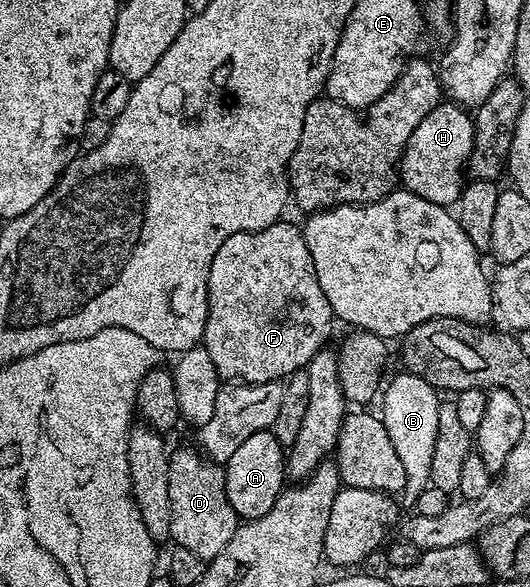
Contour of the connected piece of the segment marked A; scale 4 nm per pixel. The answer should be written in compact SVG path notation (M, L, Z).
M269 430L246 438L224 466L224 485L227 497L237 517L242 520L257 520L269 512L283 492L286 482L286 454L283 445Z

